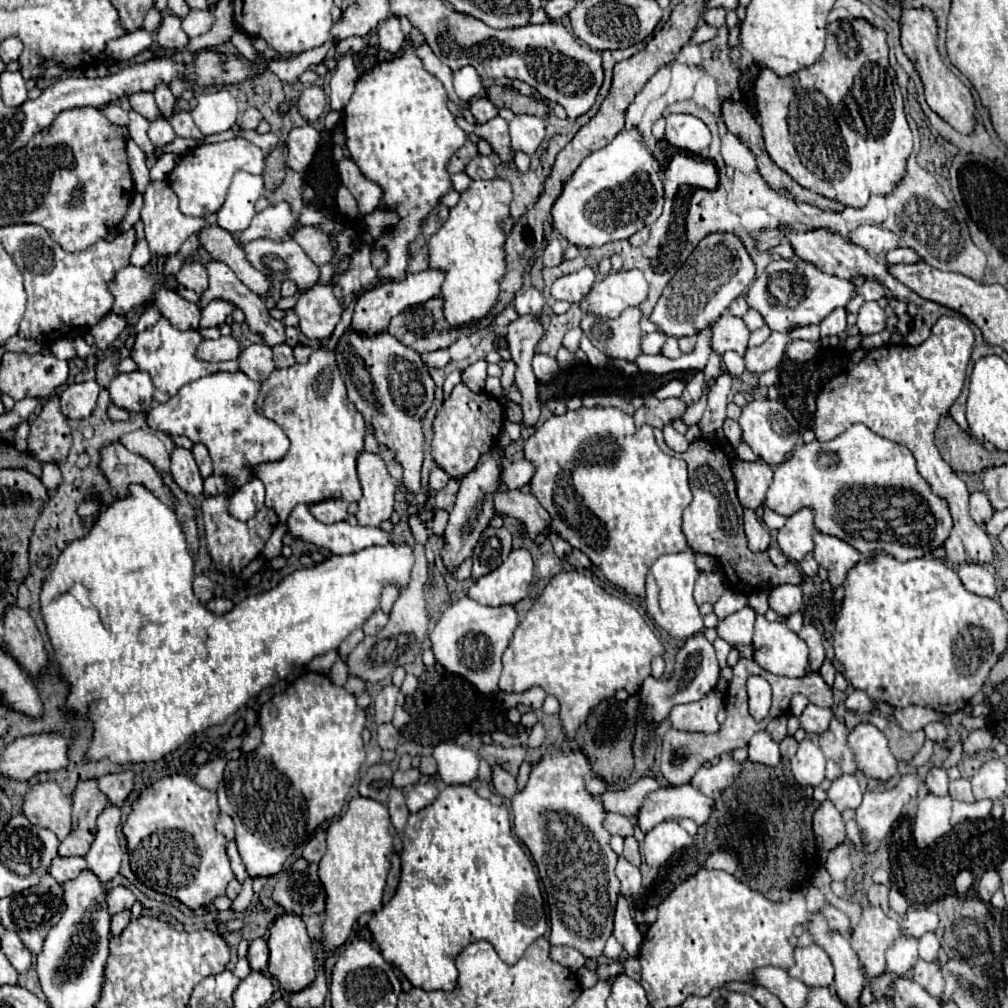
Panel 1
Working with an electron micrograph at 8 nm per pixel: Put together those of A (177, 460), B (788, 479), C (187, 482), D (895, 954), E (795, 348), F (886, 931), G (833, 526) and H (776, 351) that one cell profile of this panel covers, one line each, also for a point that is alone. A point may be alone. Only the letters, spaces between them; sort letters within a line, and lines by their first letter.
A C
B G
D
E
F
H

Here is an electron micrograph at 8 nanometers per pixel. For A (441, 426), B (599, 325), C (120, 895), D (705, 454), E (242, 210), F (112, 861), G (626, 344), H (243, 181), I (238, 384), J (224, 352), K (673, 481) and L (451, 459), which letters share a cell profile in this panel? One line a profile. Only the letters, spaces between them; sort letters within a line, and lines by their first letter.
A L
B G
C
D
E H
F
I
J
K

